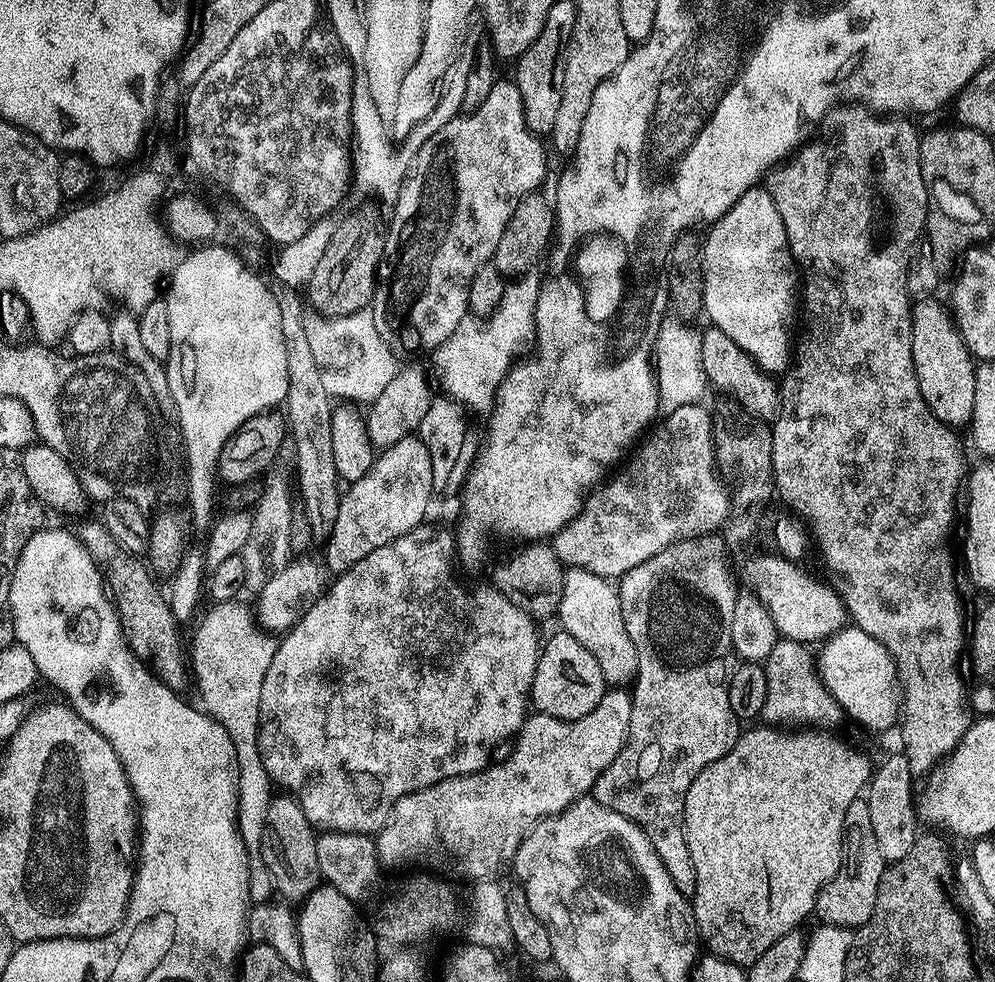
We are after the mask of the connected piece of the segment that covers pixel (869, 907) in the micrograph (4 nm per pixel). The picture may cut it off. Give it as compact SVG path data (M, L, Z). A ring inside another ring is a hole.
M861 798L850 802L846 809L846 822L844 823L844 847L846 849L842 866L826 882L826 886L818 894L816 899L815 915L825 924L832 924L835 928L855 930L861 928L870 918L874 910L874 898L878 898L878 882L884 873L886 862L882 858L882 850L878 850L878 842L874 842L874 829L870 823L870 806L867 799Z

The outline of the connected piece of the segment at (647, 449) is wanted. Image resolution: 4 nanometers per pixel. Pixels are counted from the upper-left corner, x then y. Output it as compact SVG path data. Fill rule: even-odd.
M703 403L678 406L678 410L667 413L663 417L664 425L660 429L657 427L635 449L636 457L634 452L631 459L611 479L601 483L589 495L580 513L565 528L551 537L550 543L554 554L558 554L565 569L585 568L590 570L590 574L619 578L634 570L634 566L646 562L646 558L667 553L671 549L668 547L675 540L680 540L683 536L710 532L727 521L730 492L718 475L716 467L716 453L712 446L714 416L704 407Z

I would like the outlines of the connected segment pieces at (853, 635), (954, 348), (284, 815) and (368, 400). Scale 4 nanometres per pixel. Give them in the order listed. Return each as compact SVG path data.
M845 626L837 636L832 636L819 649L818 671L828 693L835 698L841 713L857 720L864 728L872 732L884 732L897 723L902 712L902 693L900 676L896 673L896 664L892 656L870 634L855 626Z
M920 298L915 301L912 309L912 353L914 354L914 370L918 378L918 390L922 390L922 398L926 398L926 406L943 424L953 430L971 425L974 410L974 386L976 385L977 361L964 344L956 321L947 307L944 308L936 298Z
M291 794L273 795L270 810L266 810L266 830L262 830L262 846L258 859L266 862L266 870L270 870L274 888L280 892L285 901L303 902L310 893L321 887L322 877L318 866L318 832L304 813L304 805Z
M371 307L345 316L308 314L305 315L304 324L314 362L321 372L328 395L332 398L338 396L342 402L371 405L386 389L386 384L394 378L398 369L393 349L380 337L374 326Z

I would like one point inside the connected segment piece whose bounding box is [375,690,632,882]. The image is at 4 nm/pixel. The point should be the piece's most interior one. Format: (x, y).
(470, 827)

